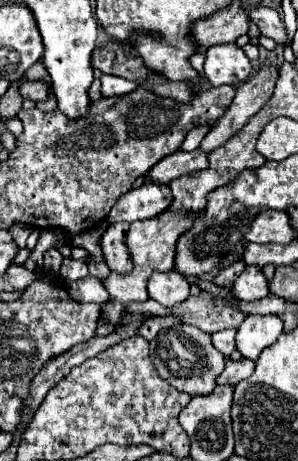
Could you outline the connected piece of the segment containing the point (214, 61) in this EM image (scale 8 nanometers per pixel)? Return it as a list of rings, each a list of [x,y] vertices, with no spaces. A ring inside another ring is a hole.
[[[218,44],[208,48],[204,62],[204,76],[212,86],[222,84],[240,84],[252,72],[252,64],[246,58],[244,50],[236,44]]]

